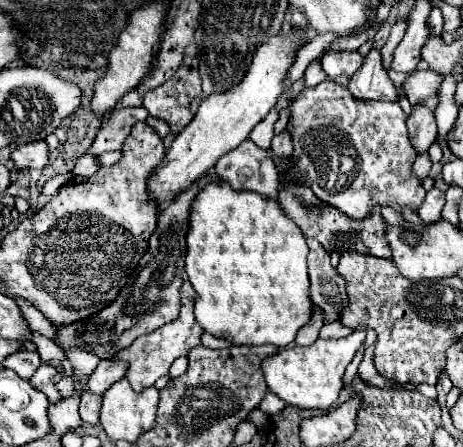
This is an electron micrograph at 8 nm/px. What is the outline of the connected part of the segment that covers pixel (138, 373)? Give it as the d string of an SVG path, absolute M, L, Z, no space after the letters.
M189 281L183 283L181 295L183 295L183 303L181 303L179 317L177 317L175 321L165 323L163 327L159 327L157 331L153 331L153 333L149 333L149 335L137 337L127 349L123 349L123 351L119 351L119 353L115 355L115 359L123 359L123 361L129 363L129 371L127 371L125 377L129 379L129 383L131 383L131 387L133 387L135 391L143 391L145 387L151 387L159 377L163 377L163 375L169 373L169 367L171 367L171 363L173 363L177 357L187 355L193 347L197 347L197 345L201 343L199 337L201 337L203 329L199 327L199 323L197 323L197 319L195 319L195 315L193 315L195 291L193 291L193 287L191 287Z

